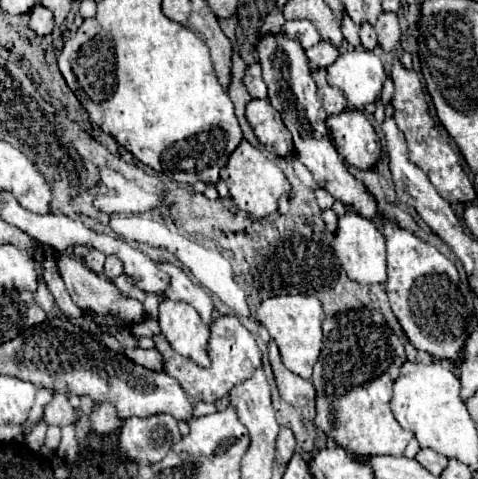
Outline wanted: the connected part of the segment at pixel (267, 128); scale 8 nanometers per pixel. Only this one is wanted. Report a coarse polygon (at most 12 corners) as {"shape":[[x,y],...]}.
{"shape":[[268,100],[246,106],[258,140],[268,152],[292,152],[290,134]]}

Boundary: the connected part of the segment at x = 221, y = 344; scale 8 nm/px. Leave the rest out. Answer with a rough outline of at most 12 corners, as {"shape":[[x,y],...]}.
{"shape":[[236,316],[214,320],[212,364],[200,368],[154,336],[164,372],[194,402],[220,400],[260,366]]}

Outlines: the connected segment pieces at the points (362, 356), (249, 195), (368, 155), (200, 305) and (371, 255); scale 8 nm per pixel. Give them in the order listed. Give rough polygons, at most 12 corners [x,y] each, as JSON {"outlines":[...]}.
{"outlines":[[[366,306],[326,318],[314,426],[402,456],[404,338]],[[246,140],[220,178],[254,218],[292,196],[284,172]],[[360,110],[326,120],[340,158],[370,170],[380,158],[374,126]],[[158,264],[168,272],[164,296],[194,306],[206,324],[214,306],[208,292],[174,264]],[[348,210],[332,248],[348,278],[386,284],[374,222]]]}

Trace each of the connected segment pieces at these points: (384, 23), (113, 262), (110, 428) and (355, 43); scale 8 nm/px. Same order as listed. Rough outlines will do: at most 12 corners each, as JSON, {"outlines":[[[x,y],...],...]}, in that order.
{"outlines":[[[382,12],[376,28],[382,50],[392,52],[400,42],[394,12]],[[116,256],[106,258],[104,276],[114,280],[124,272]],[[112,402],[92,406],[90,432],[106,436],[120,430],[124,420]],[[348,16],[342,20],[342,34],[352,48],[360,46],[358,26]]]}

